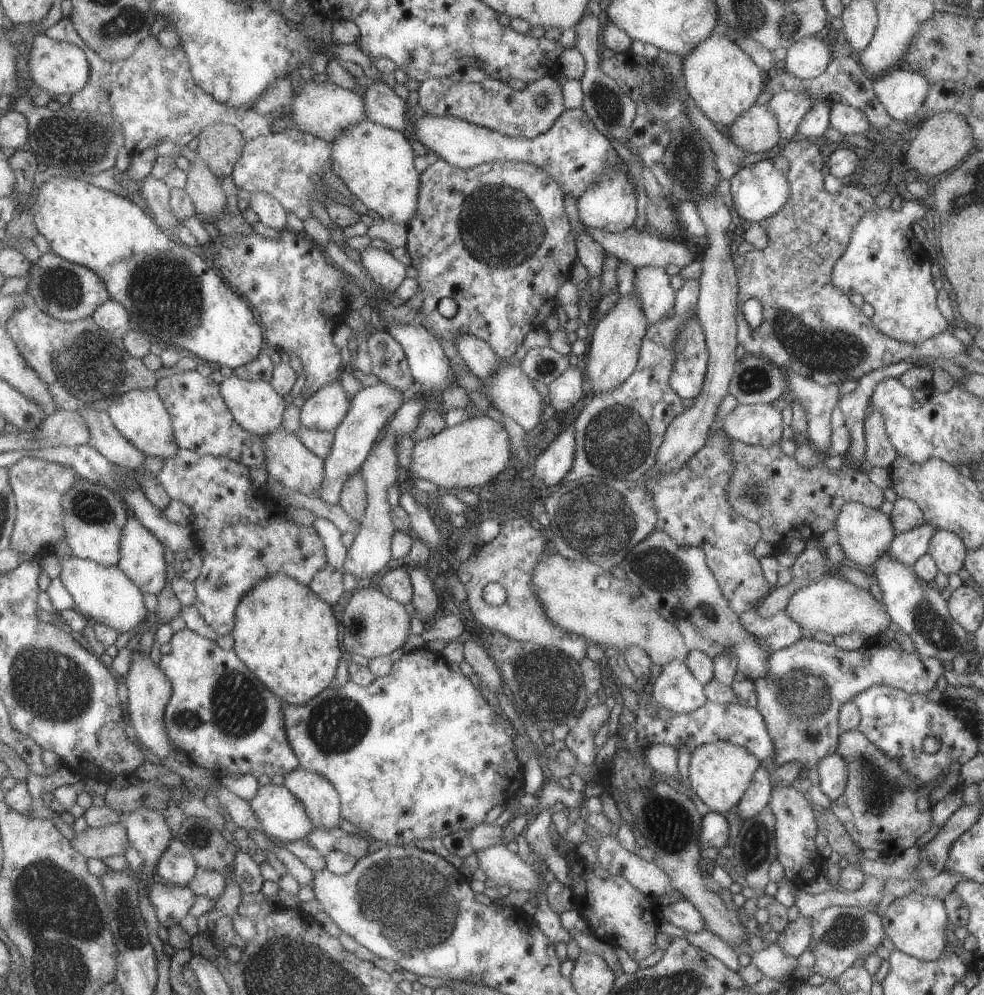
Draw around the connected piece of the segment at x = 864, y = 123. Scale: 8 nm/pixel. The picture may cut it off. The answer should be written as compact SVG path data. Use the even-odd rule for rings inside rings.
M836 98L832 100L830 105L828 124L842 135L868 133L868 129L871 129L863 111L857 110Z

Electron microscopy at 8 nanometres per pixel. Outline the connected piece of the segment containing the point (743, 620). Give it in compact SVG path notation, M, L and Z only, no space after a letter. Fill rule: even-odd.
M751 609L737 615L739 625L757 639L765 638L769 651L776 651L795 643L801 638L801 632L796 622L781 610L773 616L761 618Z

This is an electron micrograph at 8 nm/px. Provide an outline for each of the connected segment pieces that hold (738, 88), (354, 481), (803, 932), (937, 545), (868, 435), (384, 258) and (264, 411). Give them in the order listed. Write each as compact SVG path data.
M715 29L684 56L682 80L688 95L711 124L728 127L744 110L755 104L755 99L763 91L765 77L735 41L720 29Z
M362 470L347 481L339 503L356 524L362 526L362 520L368 509L368 487Z
M799 915L777 934L776 941L786 955L798 957L812 940L811 917Z
M937 529L929 539L927 553L935 561L937 570L945 575L957 574L963 568L966 548L961 539L951 531Z
M873 410L864 420L865 456L871 467L888 468L896 450L888 439L881 415Z
M367 246L360 252L360 256L361 263L368 270L369 275L384 289L395 292L408 276L409 266L405 266L401 260L397 260L389 250L379 250Z
M232 375L222 381L221 386L225 402L228 403L237 422L240 422L245 430L265 437L274 433L283 424L283 414L287 410L287 402L270 382L248 381L237 375Z

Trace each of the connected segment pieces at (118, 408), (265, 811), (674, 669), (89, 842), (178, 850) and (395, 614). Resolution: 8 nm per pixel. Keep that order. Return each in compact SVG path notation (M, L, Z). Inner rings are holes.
M135 389L125 393L107 410L117 428L145 454L161 456L165 460L175 456L180 449L173 426L172 414L164 399L155 389Z
M286 784L262 786L250 803L264 824L265 834L282 841L308 838L308 834L316 829L306 806Z
M672 660L646 686L658 705L674 713L688 713L705 701L703 685L691 674L684 662Z
M121 823L104 827L87 827L80 833L74 833L72 845L85 855L103 861L109 856L125 856L131 844L128 830Z
M175 838L157 863L157 873L167 883L185 886L195 878L198 867L191 849Z
M370 586L360 589L353 592L342 614L342 644L348 652L363 655L369 660L389 655L397 648L403 649L405 642L411 637L411 617L404 604L392 599L383 590Z

